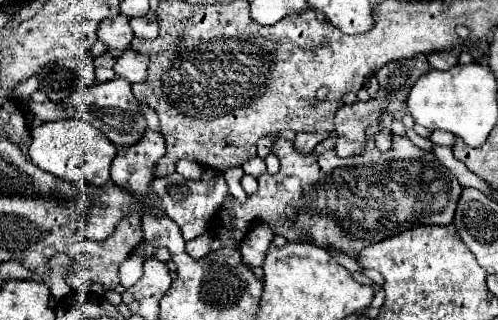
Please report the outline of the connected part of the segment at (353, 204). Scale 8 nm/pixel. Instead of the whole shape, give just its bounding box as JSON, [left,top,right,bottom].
[214,137,460,257]

